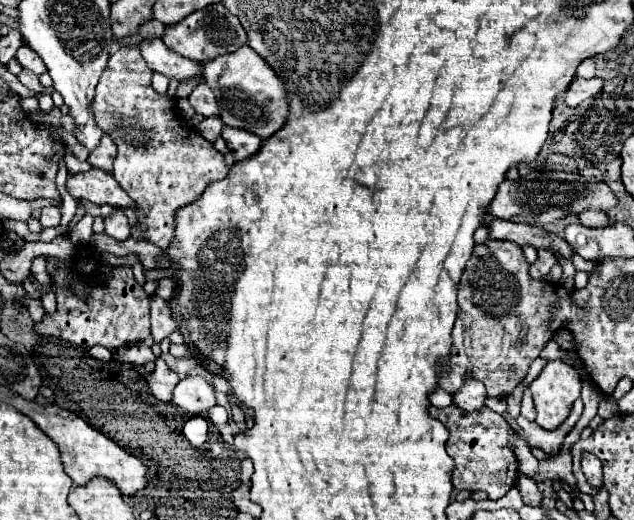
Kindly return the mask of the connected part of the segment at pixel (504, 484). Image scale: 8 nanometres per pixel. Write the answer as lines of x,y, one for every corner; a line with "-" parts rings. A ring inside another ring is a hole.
450,405
446,409
430,407
430,415
436,419
446,419
446,427
450,431
446,449
448,449
448,455
456,463
454,471
452,471
452,483
456,489
486,491
490,499
500,499
516,485
518,463
508,445
510,425
504,419
504,415
500,415
492,409
482,409
480,413
474,415
476,421
470,421
472,415
460,415
460,409
456,405
-
494,419
500,419
500,421
494,421
-
460,423
462,423
462,427
460,427

